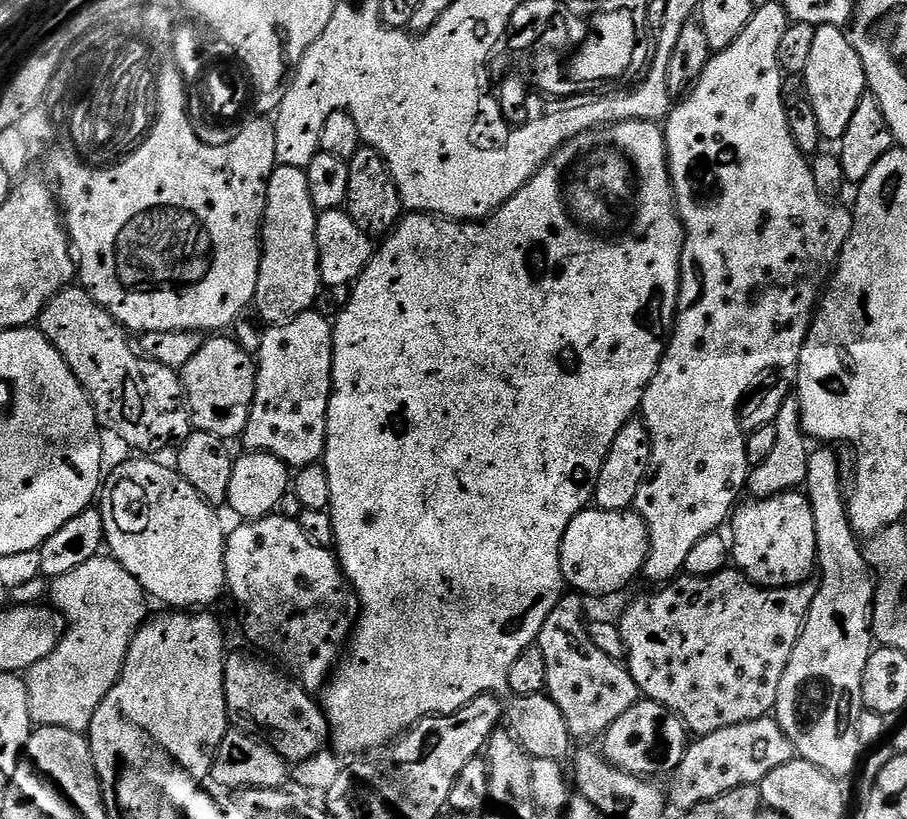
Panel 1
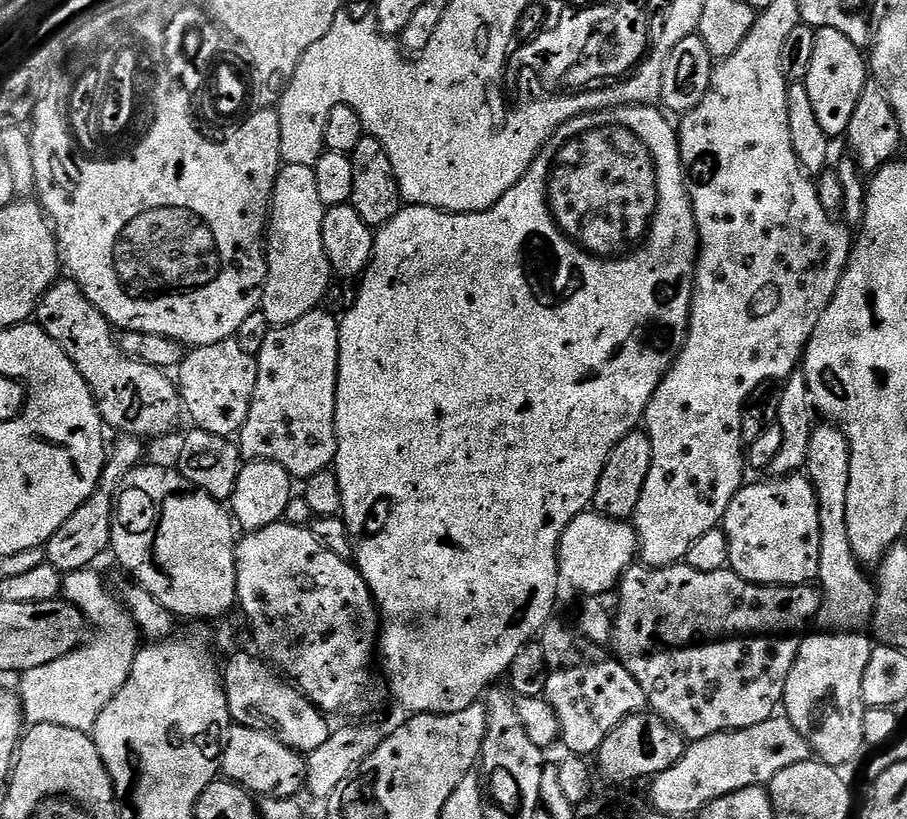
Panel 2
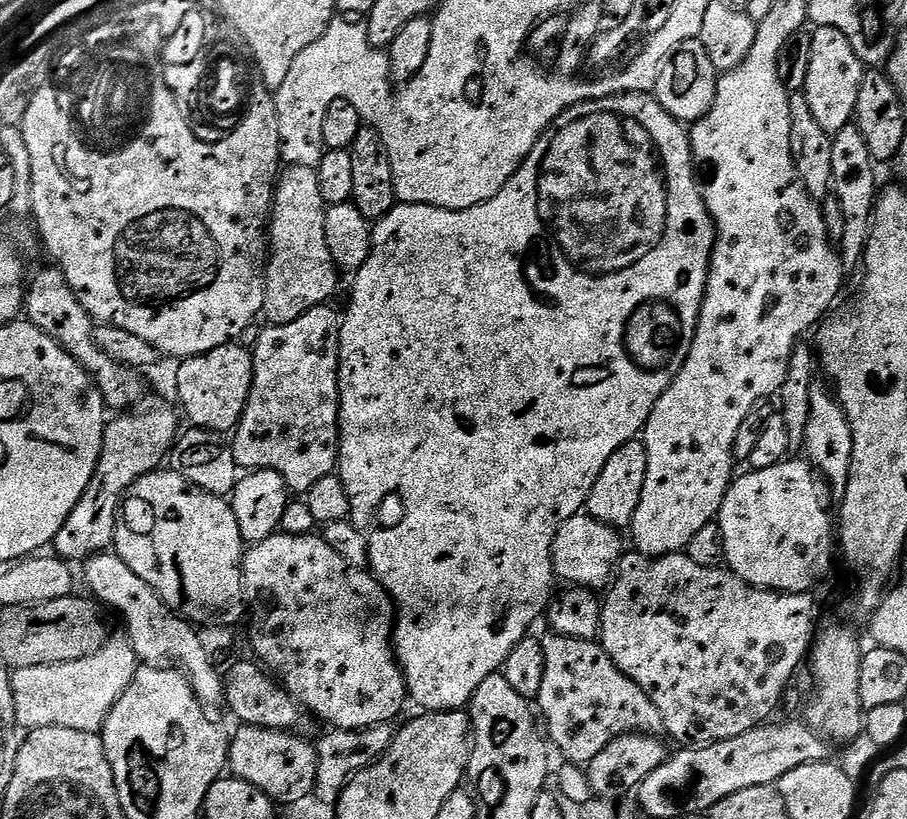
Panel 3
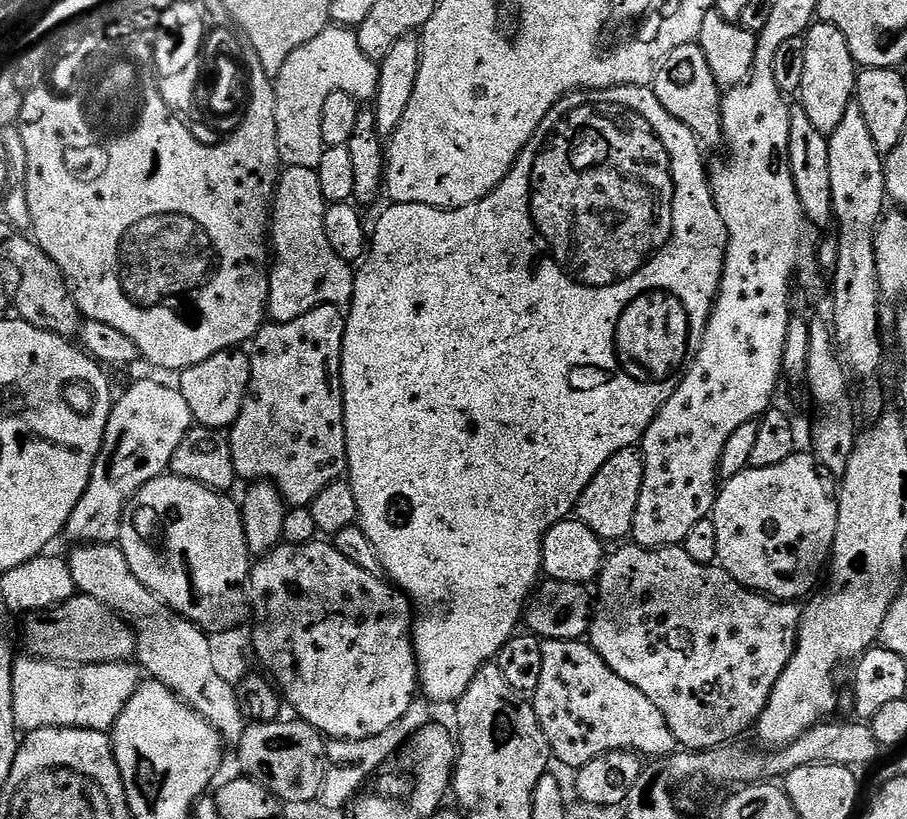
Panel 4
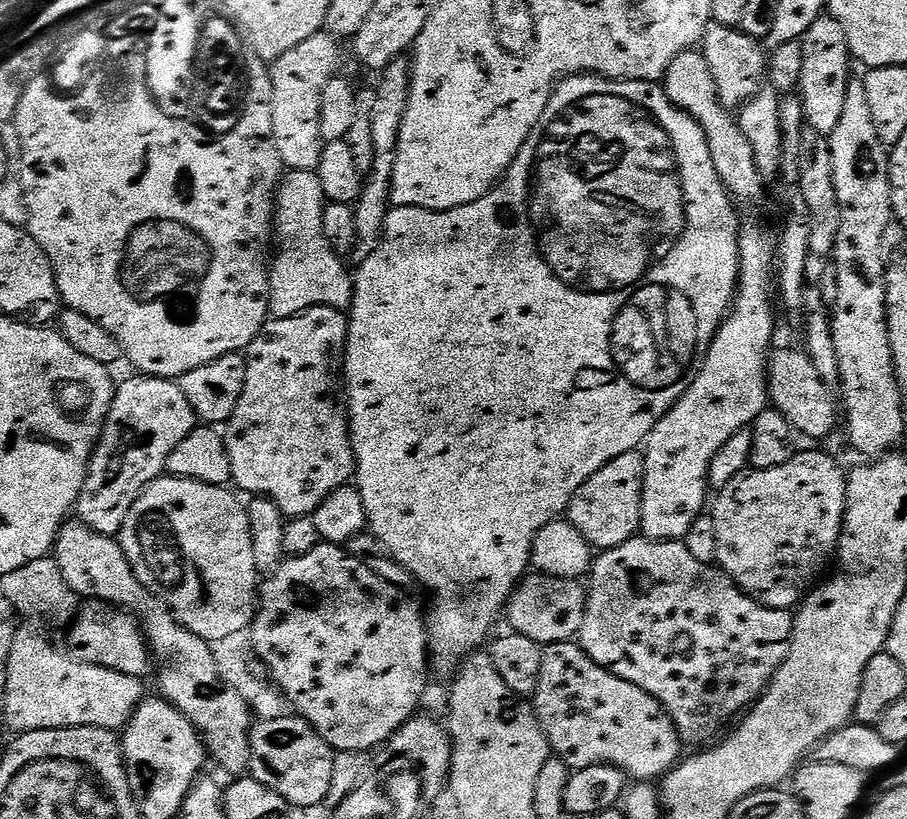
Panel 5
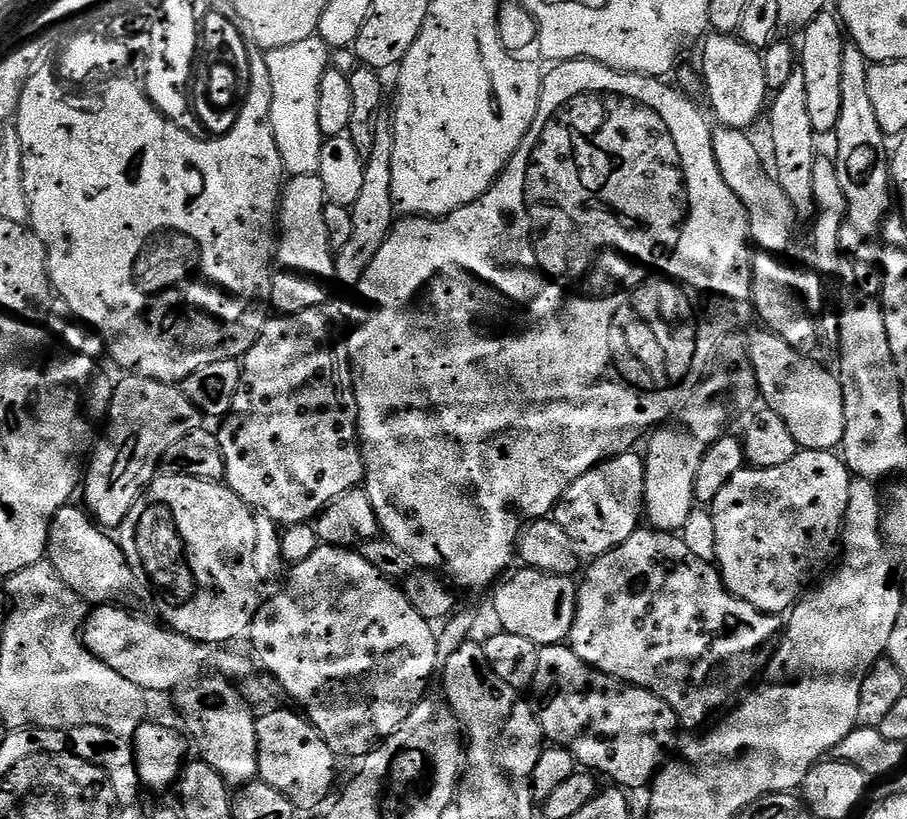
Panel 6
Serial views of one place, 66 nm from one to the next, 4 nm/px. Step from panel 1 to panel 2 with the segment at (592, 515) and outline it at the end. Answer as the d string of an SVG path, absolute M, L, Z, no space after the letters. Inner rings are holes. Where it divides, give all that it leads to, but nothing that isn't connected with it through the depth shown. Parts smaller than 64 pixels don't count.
M595 510L574 518L560 539L560 574L565 585L573 584L588 598L600 598L615 589L624 572L638 560L636 529L627 520L611 520Z

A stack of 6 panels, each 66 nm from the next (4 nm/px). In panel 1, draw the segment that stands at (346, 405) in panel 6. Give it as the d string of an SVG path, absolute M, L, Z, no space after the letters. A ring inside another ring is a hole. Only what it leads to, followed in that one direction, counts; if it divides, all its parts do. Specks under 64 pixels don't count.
M320 310L311 312L303 312L298 314L298 318L294 318L285 324L274 324L265 327L263 330L264 337L260 340L260 356L256 360L256 393L254 394L254 402L250 410L250 418L248 425L242 437L243 446L249 452L269 452L274 454L279 460L283 460L288 465L289 469L299 470L318 464L323 461L324 451L326 450L326 434L328 433L328 407L330 406L330 398L332 397L332 326L333 321L328 320L320 313Z

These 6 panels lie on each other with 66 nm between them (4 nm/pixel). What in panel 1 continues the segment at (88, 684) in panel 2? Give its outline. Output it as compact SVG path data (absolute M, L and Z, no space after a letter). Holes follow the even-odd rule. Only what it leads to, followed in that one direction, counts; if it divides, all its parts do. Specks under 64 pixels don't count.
M108 554L90 558L90 562L82 562L78 570L70 570L70 574L59 577L55 584L55 603L68 620L68 629L62 642L58 642L58 646L51 654L42 658L42 662L35 664L26 673L30 714L33 725L58 726L66 730L87 733L94 718L94 710L98 710L102 698L106 698L114 682L118 682L132 640L149 615L148 608L144 605L146 593L143 586Z

